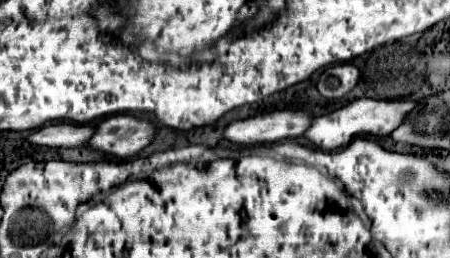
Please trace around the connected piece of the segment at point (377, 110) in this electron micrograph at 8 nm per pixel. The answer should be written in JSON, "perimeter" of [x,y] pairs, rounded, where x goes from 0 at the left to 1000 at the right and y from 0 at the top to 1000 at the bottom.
{"perimeter":[[[793,384],[776,399],[771,415],[758,415],[731,446],[713,446],[696,461],[696,484],[682,500],[678,531],[704,562],[718,585],[744,585],[753,570],[767,570],[784,531],[802,516],[824,516],[824,523],[869,523],[882,484],[900,469],[900,453],[922,422],[927,391],[838,391],[838,384]]]}

